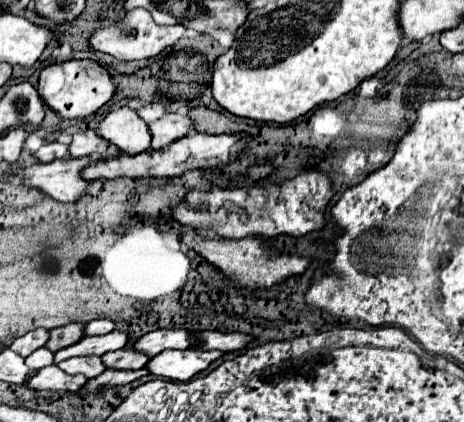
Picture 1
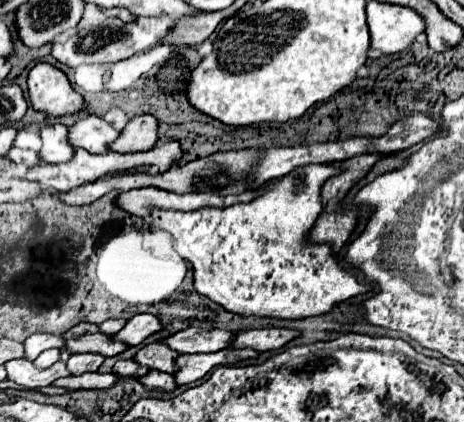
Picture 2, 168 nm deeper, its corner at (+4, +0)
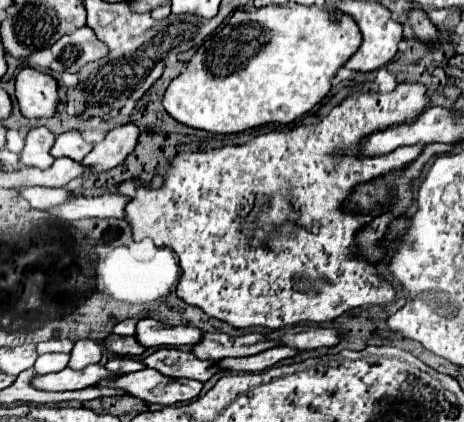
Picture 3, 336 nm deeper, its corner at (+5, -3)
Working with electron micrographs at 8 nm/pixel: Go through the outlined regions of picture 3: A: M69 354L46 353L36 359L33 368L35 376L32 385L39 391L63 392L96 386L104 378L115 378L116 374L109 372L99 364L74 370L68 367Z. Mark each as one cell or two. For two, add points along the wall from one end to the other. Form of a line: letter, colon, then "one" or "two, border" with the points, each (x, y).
A: two, border (67, 366), (54, 372), (35, 374)

